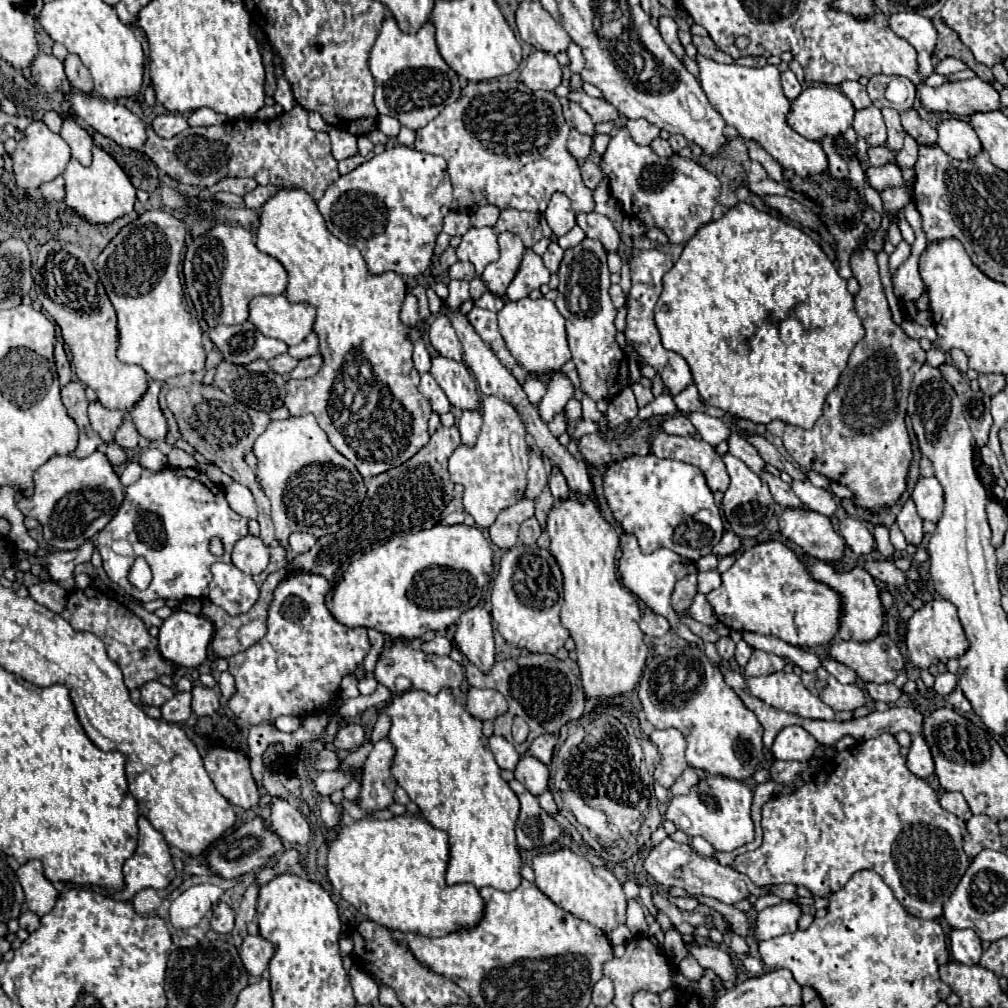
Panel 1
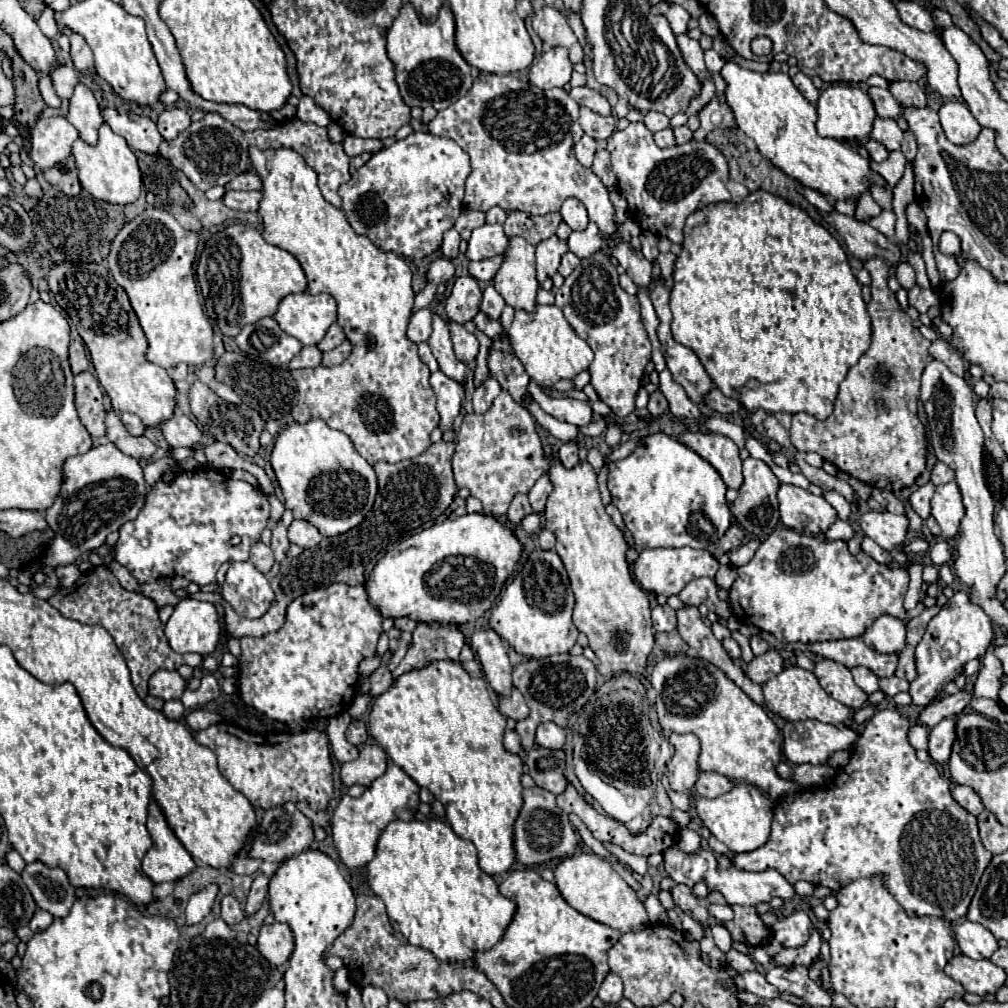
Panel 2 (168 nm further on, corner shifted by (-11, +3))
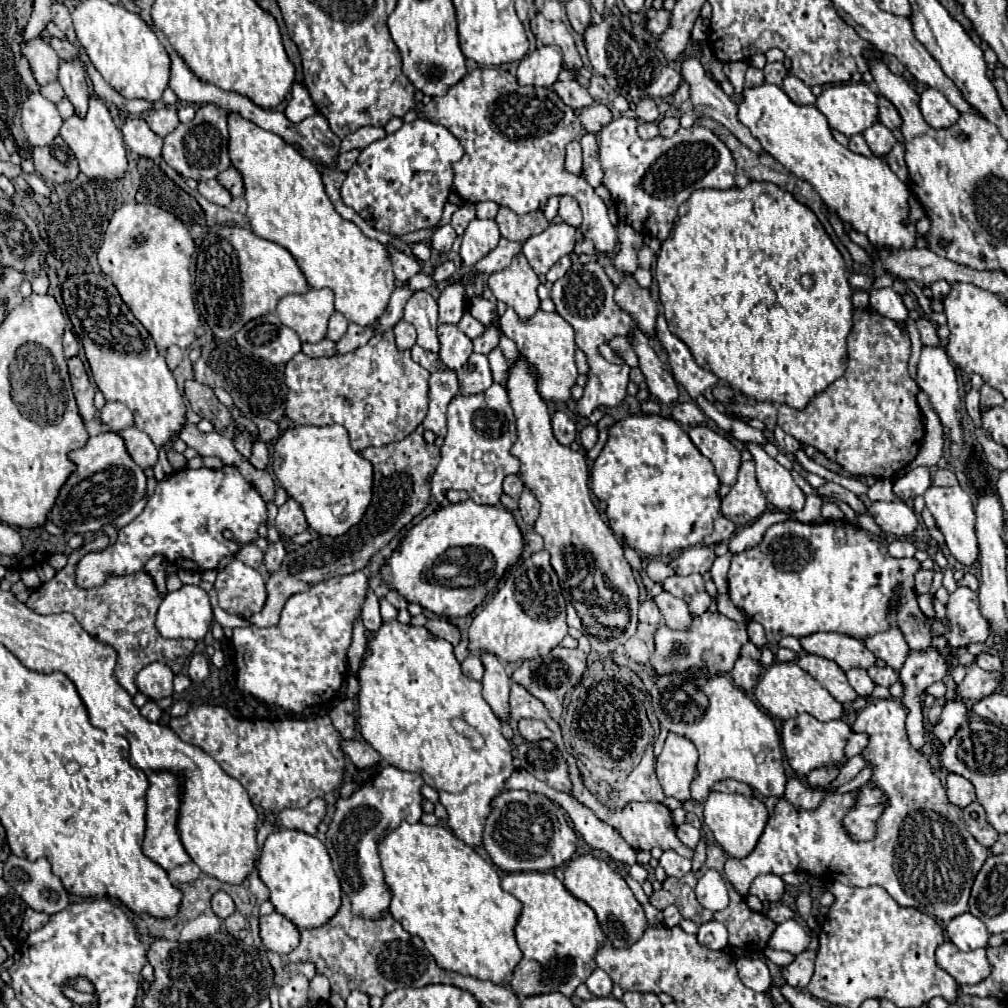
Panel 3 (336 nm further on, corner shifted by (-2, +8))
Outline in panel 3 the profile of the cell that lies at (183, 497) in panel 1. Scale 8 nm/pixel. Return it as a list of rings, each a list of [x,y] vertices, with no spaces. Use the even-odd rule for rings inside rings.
[[[236,467],[180,469],[158,481],[144,511],[118,531],[118,539],[112,545],[102,553],[88,553],[78,562],[78,585],[86,589],[98,587],[106,581],[108,573],[118,577],[134,575],[144,569],[146,561],[154,555],[164,555],[170,565],[194,573],[216,569],[222,557],[238,553],[242,545],[252,543],[258,537],[256,529],[266,521],[266,517],[266,501]],[[224,529],[230,529],[236,541],[224,539]]]

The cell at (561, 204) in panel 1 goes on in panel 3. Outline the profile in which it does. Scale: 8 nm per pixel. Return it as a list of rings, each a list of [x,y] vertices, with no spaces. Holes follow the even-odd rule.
[[[570,195],[560,197],[558,215],[562,217],[564,223],[568,223],[572,227],[580,227],[580,223],[582,223],[582,211],[578,207],[578,201],[574,197],[570,197]]]

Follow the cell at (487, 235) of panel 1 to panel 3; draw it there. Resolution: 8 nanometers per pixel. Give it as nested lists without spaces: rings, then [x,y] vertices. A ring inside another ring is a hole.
[[[474,219],[470,221],[468,229],[464,231],[462,237],[462,247],[460,247],[460,257],[468,267],[474,267],[482,255],[490,253],[500,239],[500,231],[494,219]]]

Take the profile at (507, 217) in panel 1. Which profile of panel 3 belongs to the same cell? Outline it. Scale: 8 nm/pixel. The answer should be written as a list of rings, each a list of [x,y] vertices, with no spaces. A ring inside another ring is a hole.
[[[500,207],[498,215],[496,215],[496,223],[498,223],[500,235],[504,239],[518,241],[518,243],[524,243],[532,235],[542,233],[550,225],[546,221],[542,209],[532,211],[532,213],[526,213],[526,215],[516,215],[508,207]]]

